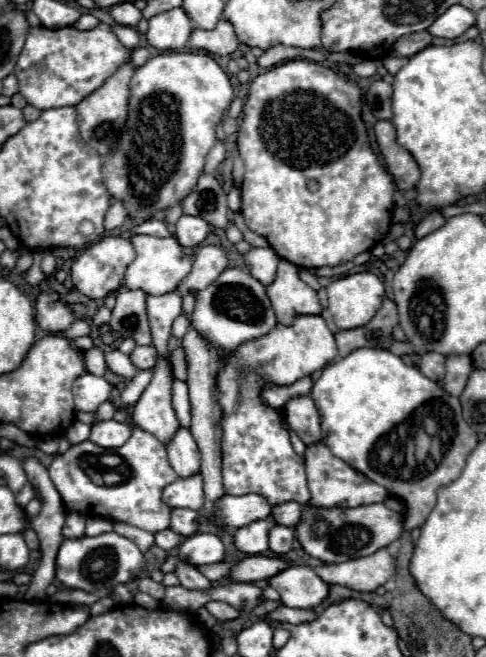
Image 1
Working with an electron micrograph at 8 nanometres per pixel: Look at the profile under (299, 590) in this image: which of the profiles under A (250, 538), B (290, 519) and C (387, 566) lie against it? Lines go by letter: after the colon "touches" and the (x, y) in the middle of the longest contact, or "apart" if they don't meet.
A: apart
B: apart
C: touches (320, 577)

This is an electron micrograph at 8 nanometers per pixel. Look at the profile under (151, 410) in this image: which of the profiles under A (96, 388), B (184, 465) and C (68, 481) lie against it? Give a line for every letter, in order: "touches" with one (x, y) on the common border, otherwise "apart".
A: apart
B: touches (173, 434)
C: touches (149, 433)

